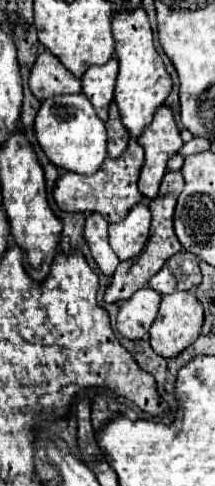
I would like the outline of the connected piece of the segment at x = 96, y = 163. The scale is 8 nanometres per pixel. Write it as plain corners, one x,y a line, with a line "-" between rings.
83,92
61,94
61,96
51,96
43,100
35,118
35,134
45,156
55,166
71,170
71,172
85,174
85,176
93,174
107,158
105,124
99,120
91,102
87,100

